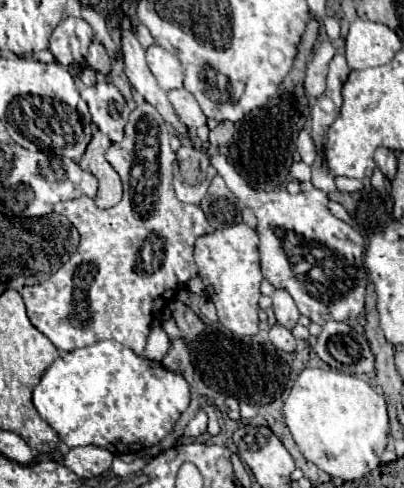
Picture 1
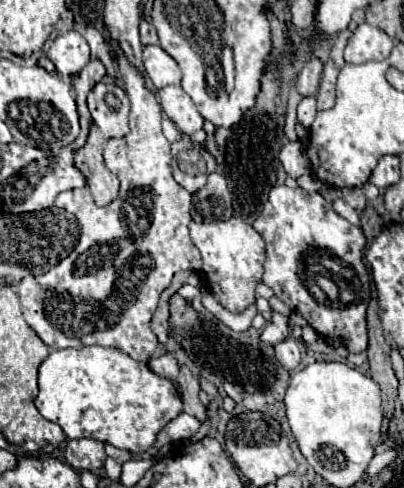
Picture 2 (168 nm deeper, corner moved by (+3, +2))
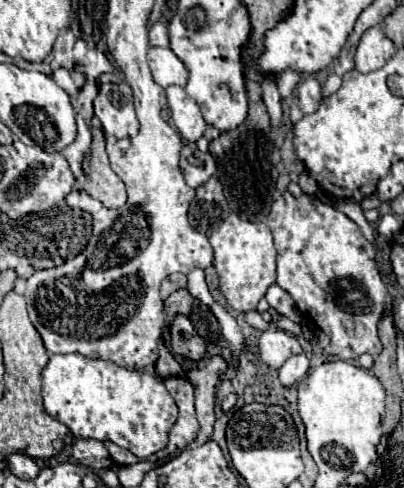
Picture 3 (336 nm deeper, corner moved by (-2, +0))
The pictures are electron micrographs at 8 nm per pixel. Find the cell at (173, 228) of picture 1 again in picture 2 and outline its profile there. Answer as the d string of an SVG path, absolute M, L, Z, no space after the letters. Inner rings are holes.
M110 37L110 45L118 57L120 73L126 85L126 93L130 99L130 133L124 139L110 139L104 147L104 161L114 165L110 167L112 173L120 179L120 195L106 207L98 207L90 199L90 191L72 189L64 191L56 199L56 207L64 207L66 211L74 213L82 225L80 241L76 249L62 259L56 267L40 277L24 277L20 281L20 305L26 323L40 335L40 339L54 351L74 347L80 349L82 345L102 345L114 347L136 361L146 363L154 349L158 347L158 339L150 329L150 319L154 315L156 303L160 293L170 285L172 275L182 269L200 271L202 259L196 245L190 241L190 205L192 195L180 187L172 177L172 157L170 157L170 143L162 133L160 119L162 109L146 85L146 79L138 75L138 71L130 65L124 57L120 45Z

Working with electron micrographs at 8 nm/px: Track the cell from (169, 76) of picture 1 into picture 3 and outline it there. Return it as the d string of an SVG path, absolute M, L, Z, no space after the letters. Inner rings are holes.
M149 47L147 59L149 59L149 67L151 67L151 73L153 73L153 79L161 87L169 87L169 85L185 87L187 69L185 69L181 59L171 49Z

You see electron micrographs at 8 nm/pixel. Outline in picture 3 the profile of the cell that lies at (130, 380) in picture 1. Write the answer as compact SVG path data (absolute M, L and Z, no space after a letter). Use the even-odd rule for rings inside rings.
M77 353L49 357L49 363L43 369L43 403L45 411L53 419L65 423L75 439L91 437L97 441L113 441L115 445L131 451L139 459L151 457L167 445L167 433L179 415L177 403L165 389L163 379L143 371L129 371L113 361L89 359Z

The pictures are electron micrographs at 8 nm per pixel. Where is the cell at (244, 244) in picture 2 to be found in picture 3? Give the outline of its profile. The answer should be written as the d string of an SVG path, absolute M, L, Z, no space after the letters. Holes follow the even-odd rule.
M231 213L223 225L211 235L211 247L215 251L213 255L213 267L221 273L219 275L219 289L227 303L237 311L251 311L257 307L259 299L265 295L267 287L275 283L275 247L273 247L273 235L265 223L251 223L239 219L237 213Z

